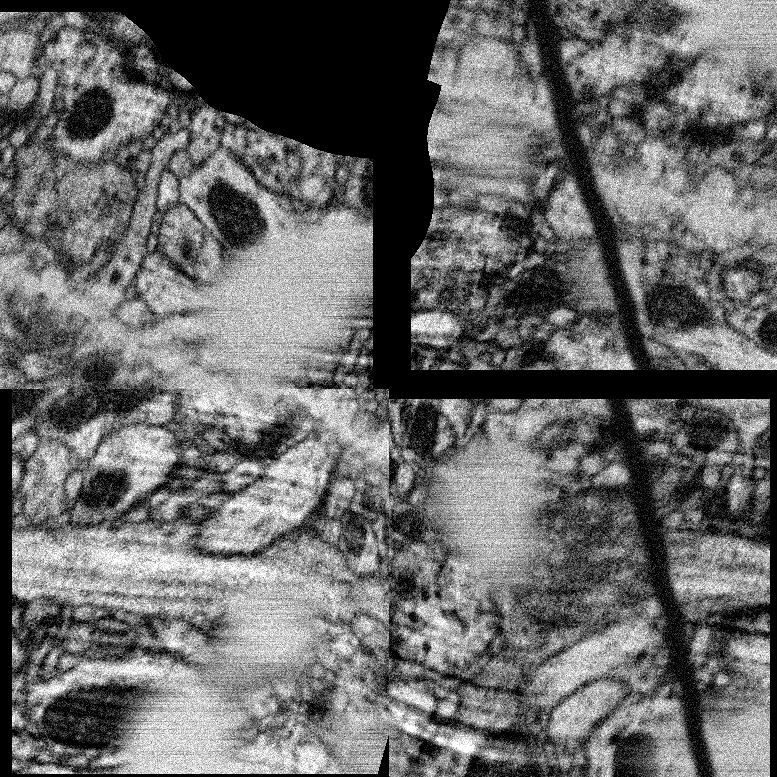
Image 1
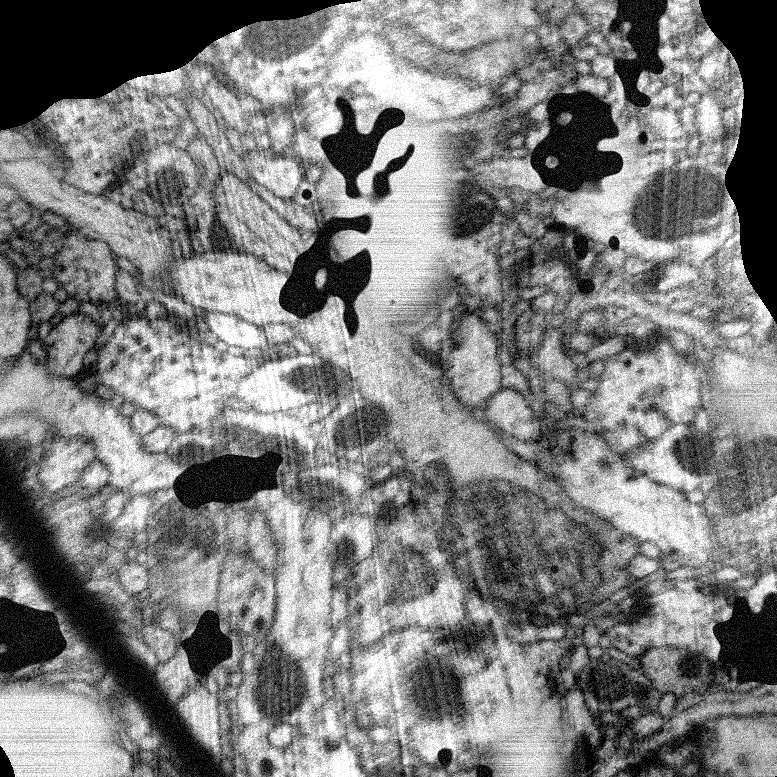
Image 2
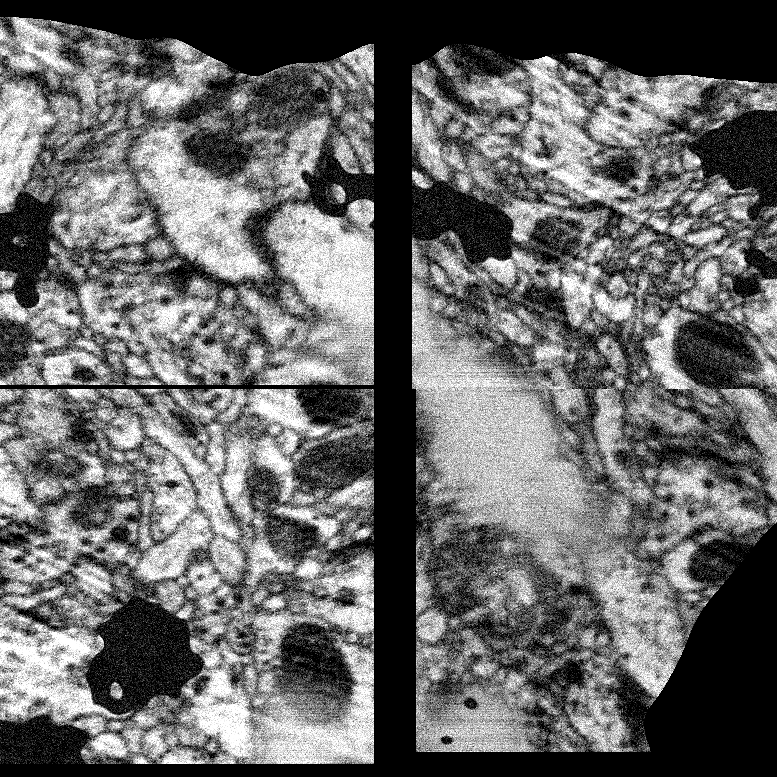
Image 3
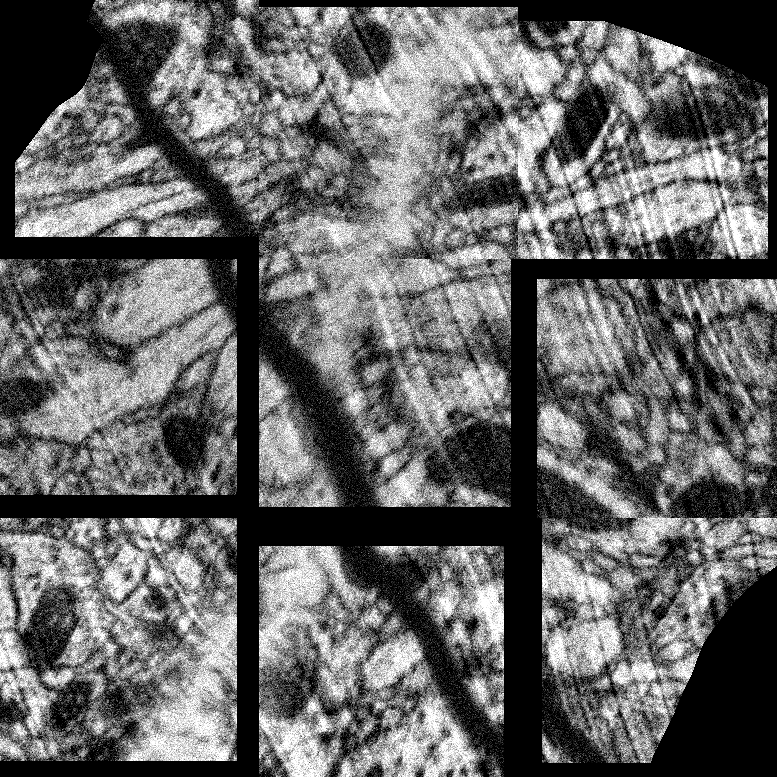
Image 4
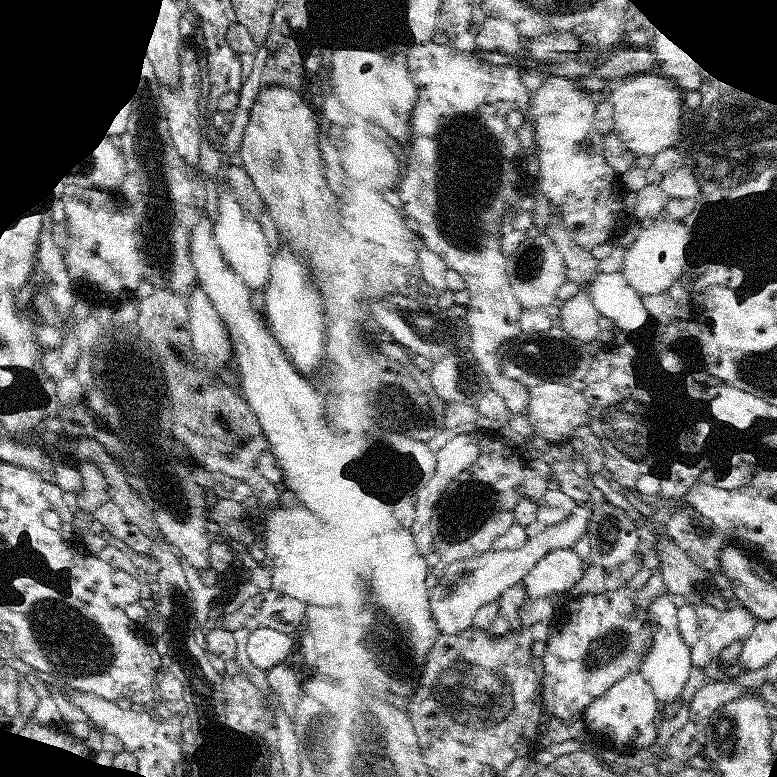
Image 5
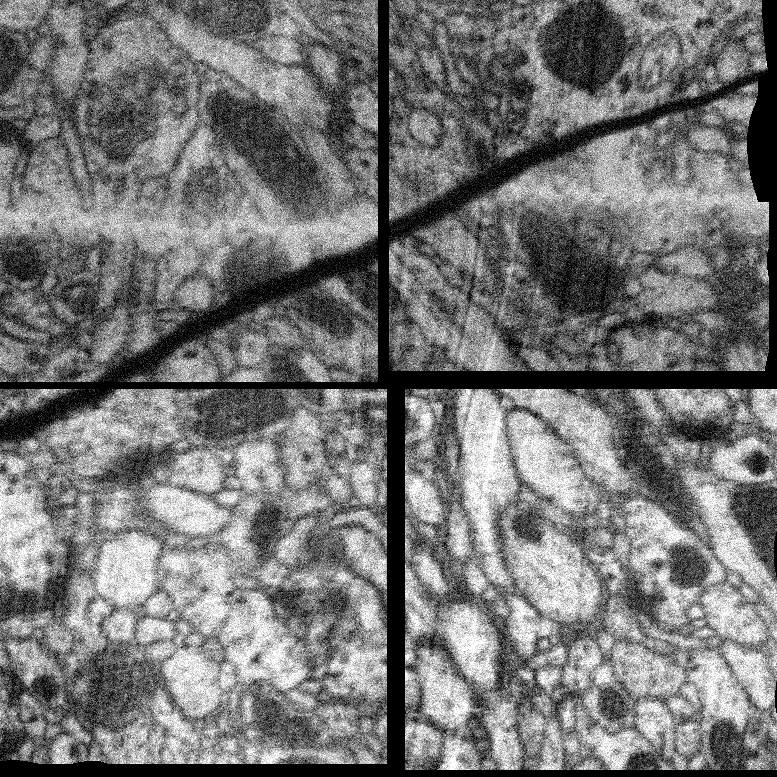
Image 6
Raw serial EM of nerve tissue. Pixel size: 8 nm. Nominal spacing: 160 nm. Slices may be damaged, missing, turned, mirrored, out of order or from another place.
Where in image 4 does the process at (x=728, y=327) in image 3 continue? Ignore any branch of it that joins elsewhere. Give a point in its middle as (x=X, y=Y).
(x=396, y=58)

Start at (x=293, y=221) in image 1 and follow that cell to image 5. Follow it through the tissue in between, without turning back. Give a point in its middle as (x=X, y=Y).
(x=716, y=627)

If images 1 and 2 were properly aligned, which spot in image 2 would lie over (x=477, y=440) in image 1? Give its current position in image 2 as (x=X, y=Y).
(x=546, y=715)

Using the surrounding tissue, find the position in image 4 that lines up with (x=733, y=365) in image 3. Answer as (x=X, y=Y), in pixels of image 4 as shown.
(x=384, y=41)

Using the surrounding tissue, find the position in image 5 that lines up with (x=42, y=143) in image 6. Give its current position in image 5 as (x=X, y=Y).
(x=569, y=717)

